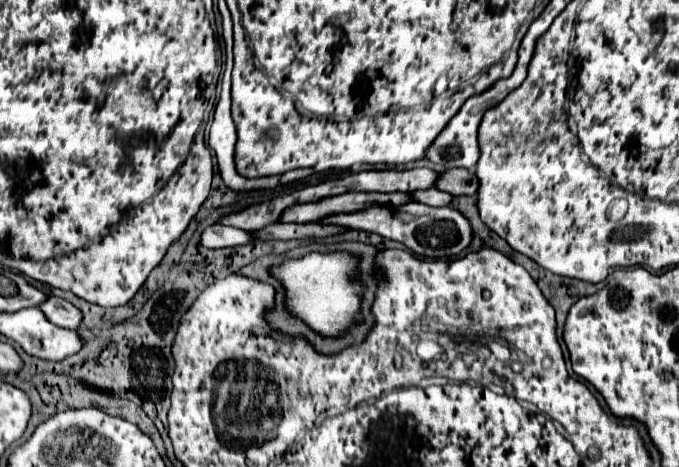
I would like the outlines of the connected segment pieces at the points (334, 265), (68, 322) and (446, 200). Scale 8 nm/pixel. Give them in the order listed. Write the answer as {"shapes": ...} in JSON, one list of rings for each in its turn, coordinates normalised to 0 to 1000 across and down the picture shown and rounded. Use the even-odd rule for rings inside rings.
{"shapes":[[[[454,542],[445,555],[436,559],[421,559],[412,572],[404,572],[401,585],[415,597],[424,632],[424,662],[448,683],[462,709],[474,717],[504,717],[507,704],[518,687],[527,687],[530,675],[530,627],[533,610],[518,606],[518,585],[521,585],[521,555],[515,542]]],[[[74,636],[68,649],[59,653],[71,687],[77,687],[85,700],[97,704],[115,704],[121,692],[121,666],[112,662],[103,645],[88,640],[88,636]]],[[[624,405],[624,409],[613,409],[607,413],[607,422],[619,435],[627,435],[627,439],[663,439],[669,422],[663,422],[663,413],[654,413],[648,405]]]]}

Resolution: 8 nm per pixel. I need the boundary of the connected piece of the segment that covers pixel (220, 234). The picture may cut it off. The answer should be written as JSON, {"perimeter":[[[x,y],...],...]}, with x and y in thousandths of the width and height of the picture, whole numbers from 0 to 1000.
{"perimeter":[[[312,482],[297,499],[297,525],[309,533],[324,529],[348,529],[348,525],[365,525],[374,520],[374,507],[368,495],[345,490],[339,482]]]}

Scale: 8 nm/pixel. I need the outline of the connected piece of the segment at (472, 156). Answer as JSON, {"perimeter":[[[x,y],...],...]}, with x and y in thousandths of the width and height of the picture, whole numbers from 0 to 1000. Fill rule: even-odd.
{"perimeter":[[[778,88],[778,92],[781,92],[781,96],[766,96],[766,105],[763,105],[766,122],[763,122],[763,139],[760,139],[754,165],[748,165],[748,169],[742,169],[742,173],[739,173],[739,169],[730,173],[730,182],[725,182],[725,191],[719,191],[719,199],[710,199],[710,203],[692,208],[692,212],[683,221],[683,233],[677,233],[677,242],[660,263],[660,272],[648,285],[648,293],[645,293],[645,298],[639,302],[639,310],[630,319],[630,332],[627,332],[630,345],[645,349],[645,353],[651,353],[654,362],[666,362],[666,358],[698,362],[698,358],[701,358],[701,345],[707,340],[704,268],[707,268],[707,259],[710,259],[710,251],[713,251],[713,242],[716,242],[719,233],[730,229],[730,225],[733,225],[733,221],[736,221],[751,195],[763,191],[763,186],[772,178],[778,135],[781,135],[784,113],[786,113],[786,101],[789,101],[789,96],[786,96],[789,88]]]}

